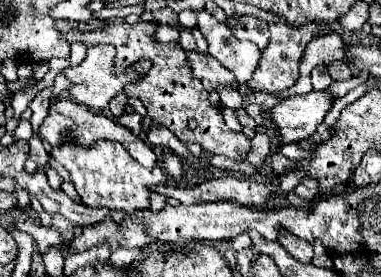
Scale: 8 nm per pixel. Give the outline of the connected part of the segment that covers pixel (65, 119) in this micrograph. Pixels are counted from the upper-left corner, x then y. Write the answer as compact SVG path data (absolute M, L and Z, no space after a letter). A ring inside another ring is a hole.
M55 100L51 102L49 106L49 114L47 118L43 120L43 124L39 126L39 138L43 138L45 142L49 142L51 146L57 146L61 144L63 136L69 136L69 138L75 138L79 144L83 146L91 146L93 142L97 140L115 140L119 144L123 144L127 148L127 152L139 162L143 164L145 168L153 168L157 164L157 154L155 150L149 148L149 144L145 144L141 138L137 138L129 128L125 126L119 126L115 124L113 120L109 120L107 116L103 114L93 114L89 108L83 108L81 104L75 104L75 102L69 102L69 100Z

